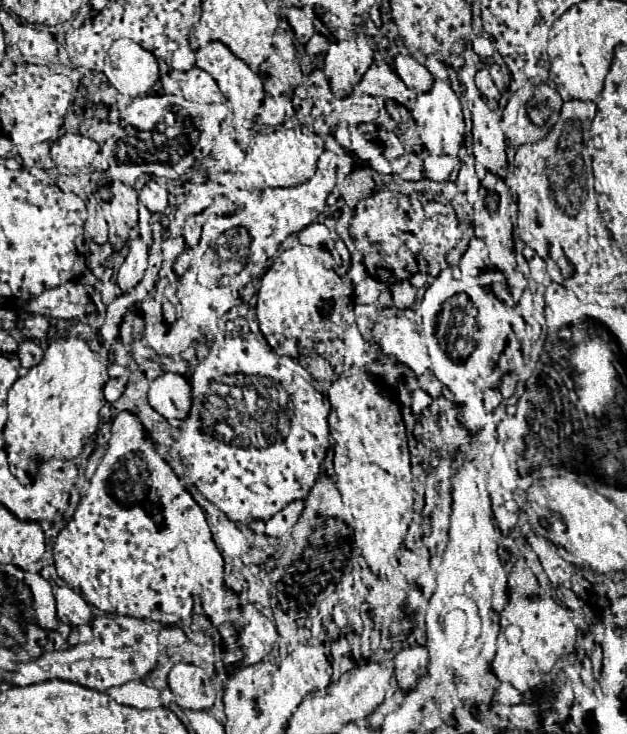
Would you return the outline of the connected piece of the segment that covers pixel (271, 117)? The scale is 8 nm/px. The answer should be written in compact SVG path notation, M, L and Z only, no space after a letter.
M285 94L265 96L261 114L259 114L259 122L265 126L279 126L291 114L293 114L293 106Z

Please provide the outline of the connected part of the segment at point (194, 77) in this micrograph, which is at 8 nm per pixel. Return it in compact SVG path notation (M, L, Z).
M193 66L185 72L169 70L161 76L163 90L175 96L183 96L185 100L193 100L199 104L219 104L223 102L223 94L219 92L215 80L201 68Z

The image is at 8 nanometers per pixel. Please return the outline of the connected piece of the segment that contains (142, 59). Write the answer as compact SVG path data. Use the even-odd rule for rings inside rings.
M117 40L107 50L103 74L107 82L123 96L147 92L159 78L161 58L153 58L147 50L131 40Z

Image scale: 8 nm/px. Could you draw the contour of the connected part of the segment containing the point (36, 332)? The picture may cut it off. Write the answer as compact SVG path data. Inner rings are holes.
M29 316L29 318L25 320L25 328L29 330L31 336L39 338L39 336L43 336L43 334L47 332L47 328L49 328L49 318L43 318L43 316Z

